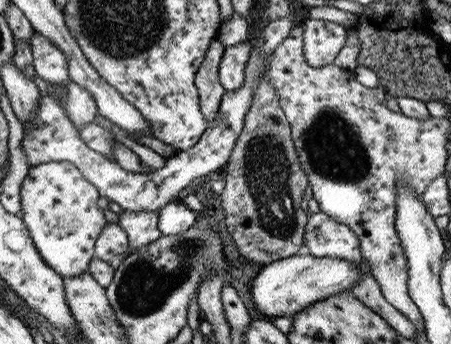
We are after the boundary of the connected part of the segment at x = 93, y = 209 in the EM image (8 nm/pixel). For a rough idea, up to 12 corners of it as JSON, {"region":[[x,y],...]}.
{"region":[[67,161],[29,167],[19,216],[61,278],[87,272],[107,223]]}

